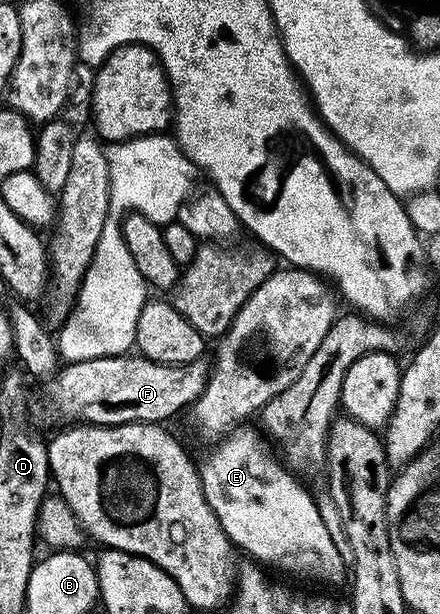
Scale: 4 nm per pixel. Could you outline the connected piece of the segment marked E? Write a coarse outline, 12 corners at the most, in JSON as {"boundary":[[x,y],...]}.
{"boundary":[[252,429],[199,466],[237,548],[340,583],[317,500]]}

